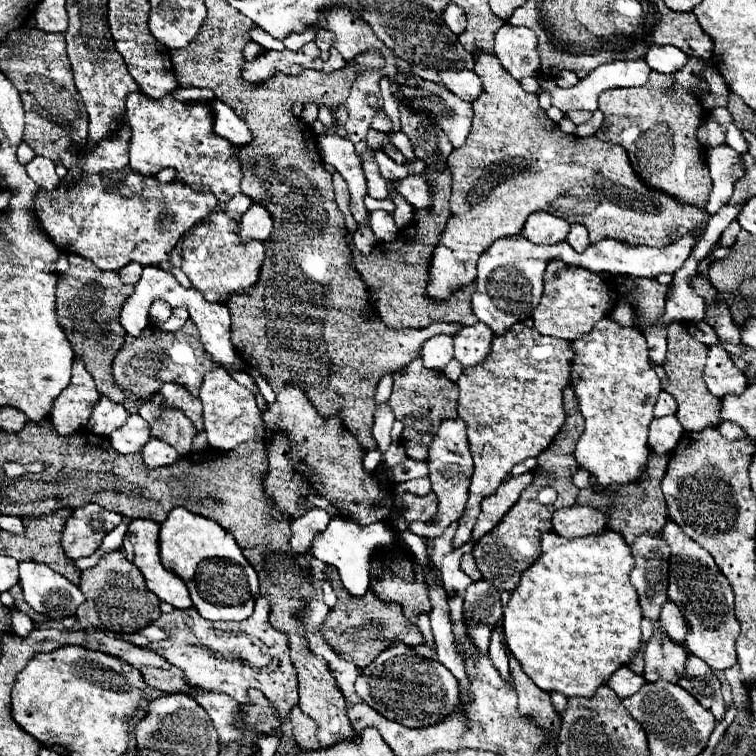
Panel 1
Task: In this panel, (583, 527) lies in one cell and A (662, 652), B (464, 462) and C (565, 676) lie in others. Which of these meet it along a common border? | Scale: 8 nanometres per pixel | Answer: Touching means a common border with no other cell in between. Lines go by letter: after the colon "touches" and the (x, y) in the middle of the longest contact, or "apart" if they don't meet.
A: apart
B: apart
C: touches (578, 536)

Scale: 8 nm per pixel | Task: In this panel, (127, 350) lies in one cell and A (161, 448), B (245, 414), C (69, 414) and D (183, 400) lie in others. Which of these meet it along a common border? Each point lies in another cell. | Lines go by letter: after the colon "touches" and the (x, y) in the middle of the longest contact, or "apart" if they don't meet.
A: apart
B: touches (203, 379)
C: apart
D: touches (181, 386)

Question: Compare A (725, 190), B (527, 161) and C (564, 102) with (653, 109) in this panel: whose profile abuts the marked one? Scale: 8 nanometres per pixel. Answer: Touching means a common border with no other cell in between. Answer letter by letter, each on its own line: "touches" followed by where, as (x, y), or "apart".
A: touches (710, 177)
B: touches (641, 179)
C: touches (600, 94)

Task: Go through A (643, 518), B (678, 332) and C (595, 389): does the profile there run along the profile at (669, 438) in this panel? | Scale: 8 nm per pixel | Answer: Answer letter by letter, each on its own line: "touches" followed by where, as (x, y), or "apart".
A: touches (657, 453)
B: touches (679, 422)
C: touches (648, 434)

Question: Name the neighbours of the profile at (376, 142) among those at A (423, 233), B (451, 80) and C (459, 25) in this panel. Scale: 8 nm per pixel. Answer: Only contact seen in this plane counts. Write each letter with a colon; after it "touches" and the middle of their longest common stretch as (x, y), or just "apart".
A: apart
B: apart
C: apart

